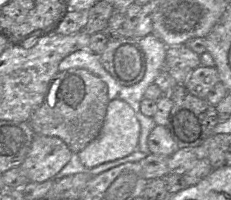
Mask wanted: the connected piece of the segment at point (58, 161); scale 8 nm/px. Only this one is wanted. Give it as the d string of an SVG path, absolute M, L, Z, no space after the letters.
M34 134L30 150L19 166L30 182L53 178L71 159L73 152L58 137Z

